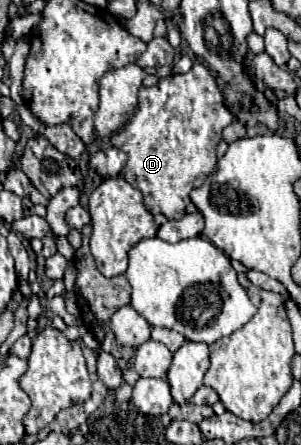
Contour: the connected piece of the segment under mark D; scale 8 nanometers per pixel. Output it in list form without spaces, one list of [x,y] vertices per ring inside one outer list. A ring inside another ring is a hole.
[[[194,63],[184,75],[168,75],[154,87],[142,87],[136,113],[112,135],[110,143],[128,153],[122,177],[142,191],[146,209],[152,215],[164,213],[168,219],[180,219],[190,203],[190,191],[214,173],[220,133],[232,121],[234,117],[224,109],[214,73],[204,63]]]

